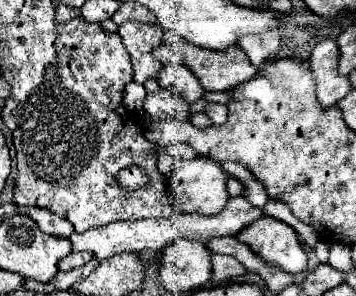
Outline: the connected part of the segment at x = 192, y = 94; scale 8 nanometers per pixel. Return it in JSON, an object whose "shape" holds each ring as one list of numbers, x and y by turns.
{"shape":[[182,64,164,66,158,74,158,84,160,84,160,88,188,100,190,104,204,96,204,88,202,88,200,80,192,72,188,72,188,68,184,68]]}

